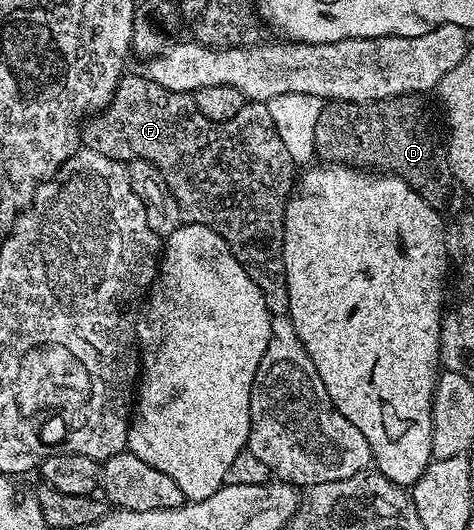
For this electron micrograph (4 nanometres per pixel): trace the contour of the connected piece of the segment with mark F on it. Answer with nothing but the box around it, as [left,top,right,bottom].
[84,74,295,315]

